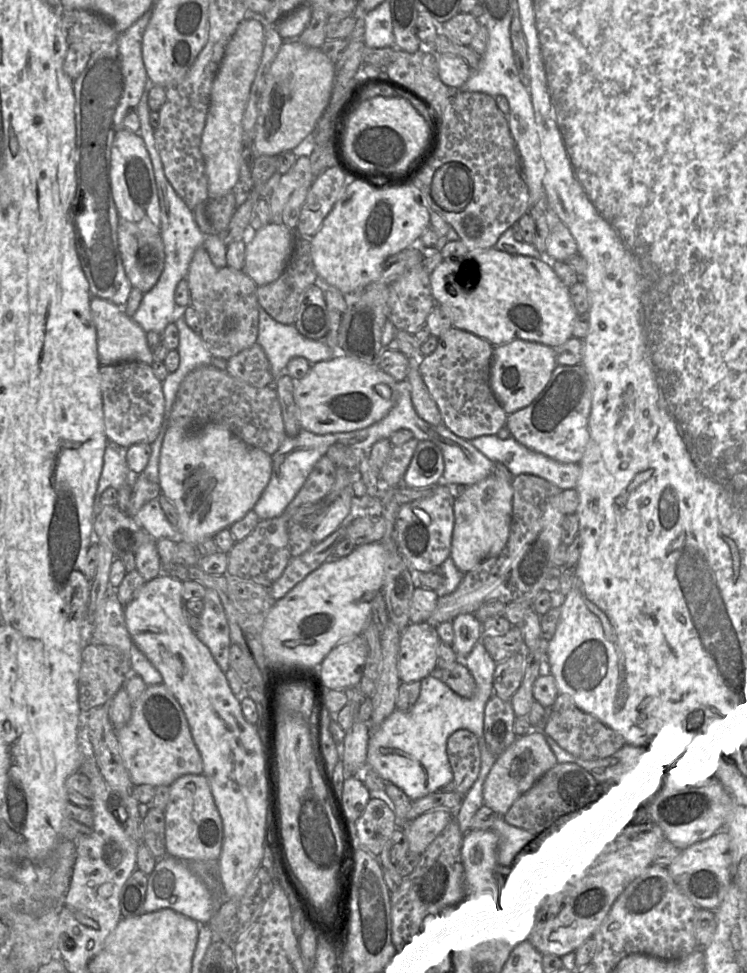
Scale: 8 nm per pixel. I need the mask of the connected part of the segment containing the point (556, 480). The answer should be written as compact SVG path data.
M497 435L482 436L470 441L471 444L484 454L493 463L503 464L513 477L533 475L542 478L562 491L576 489L580 477L580 468L577 464L557 463L544 455L533 452L519 444L514 438L502 440Z

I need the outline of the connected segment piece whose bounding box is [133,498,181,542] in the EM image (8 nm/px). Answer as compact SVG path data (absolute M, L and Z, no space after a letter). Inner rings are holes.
M158 498L141 507L133 519L155 540L181 540L177 529L166 518Z

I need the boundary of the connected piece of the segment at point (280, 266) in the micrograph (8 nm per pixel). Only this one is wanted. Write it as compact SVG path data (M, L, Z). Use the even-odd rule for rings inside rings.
M274 222L255 231L245 247L243 271L257 286L281 276L292 254L294 234L293 229Z

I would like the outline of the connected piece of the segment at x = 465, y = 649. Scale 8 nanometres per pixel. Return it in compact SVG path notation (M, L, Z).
M460 614L451 622L454 629L454 640L451 647L460 659L464 659L482 640L482 623L474 614Z

